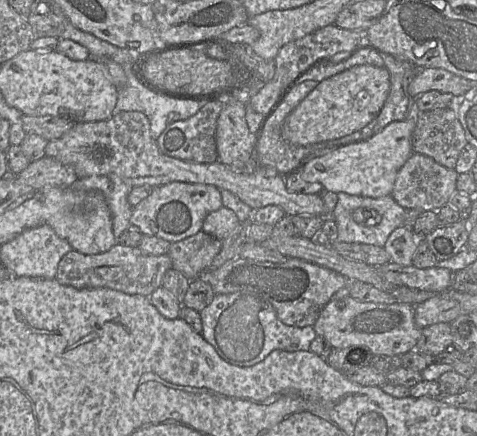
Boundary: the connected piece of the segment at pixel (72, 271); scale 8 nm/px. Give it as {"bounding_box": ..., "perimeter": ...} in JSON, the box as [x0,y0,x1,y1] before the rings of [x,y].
{"bounding_box":[55,243,172,297],"perimeter":[[[118,243],[109,251],[96,255],[84,255],[76,250],[69,251],[61,259],[55,279],[60,284],[76,289],[109,288],[130,295],[150,297],[162,286],[164,274],[171,268],[172,261],[168,254],[144,255],[138,247],[131,248]]]}

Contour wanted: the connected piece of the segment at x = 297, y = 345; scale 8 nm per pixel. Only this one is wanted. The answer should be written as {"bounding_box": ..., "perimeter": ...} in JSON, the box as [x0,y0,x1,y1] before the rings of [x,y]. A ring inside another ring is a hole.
{"bounding_box":[199,293,317,367],"perimeter":[[[245,293],[215,294],[212,302],[199,312],[203,338],[228,363],[249,367],[274,350],[308,351],[317,336],[313,326],[295,327],[284,324],[267,301]]]}

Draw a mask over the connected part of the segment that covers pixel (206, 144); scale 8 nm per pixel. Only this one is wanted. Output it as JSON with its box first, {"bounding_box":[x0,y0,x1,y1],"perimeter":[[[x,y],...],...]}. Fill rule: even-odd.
{"bounding_box":[157,101,224,164],"perimeter":[[[214,101],[205,105],[187,120],[169,124],[157,139],[157,145],[162,154],[185,162],[212,164],[218,161],[216,146],[217,121],[223,109],[224,102]]]}

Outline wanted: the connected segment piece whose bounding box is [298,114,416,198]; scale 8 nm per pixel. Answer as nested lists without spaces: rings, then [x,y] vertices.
[[[415,115],[403,121],[395,121],[370,138],[340,146],[322,156],[304,163],[299,174],[307,182],[318,182],[327,191],[351,195],[380,198],[390,196],[398,171],[414,153],[412,134]]]

